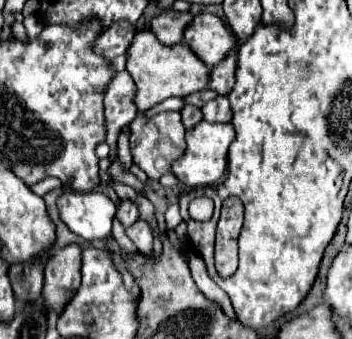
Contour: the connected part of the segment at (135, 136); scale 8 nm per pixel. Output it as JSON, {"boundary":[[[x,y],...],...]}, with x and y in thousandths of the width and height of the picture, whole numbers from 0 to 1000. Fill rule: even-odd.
{"boundary":[[[398,330],[369,360],[369,442],[381,484],[420,513],[420,525],[449,531],[460,513],[483,507],[483,484],[523,448],[523,372],[506,330],[472,330],[449,348],[426,348]]]}

